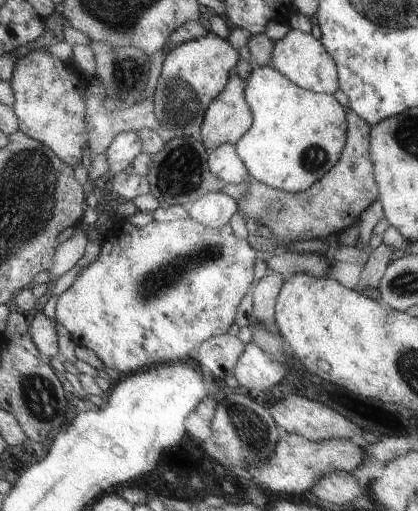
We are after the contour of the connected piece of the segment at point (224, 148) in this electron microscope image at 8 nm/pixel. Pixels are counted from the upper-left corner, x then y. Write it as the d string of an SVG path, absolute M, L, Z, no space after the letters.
M226 143L210 151L210 167L212 173L224 179L228 185L238 185L248 179L248 167L244 165L238 145L234 143Z

